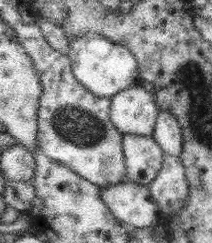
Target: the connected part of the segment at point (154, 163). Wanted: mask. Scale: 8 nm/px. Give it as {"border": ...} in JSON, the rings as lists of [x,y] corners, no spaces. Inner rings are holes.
{"border":[[[135,134],[122,136],[122,150],[130,181],[148,186],[164,164],[164,151],[152,136]]]}

